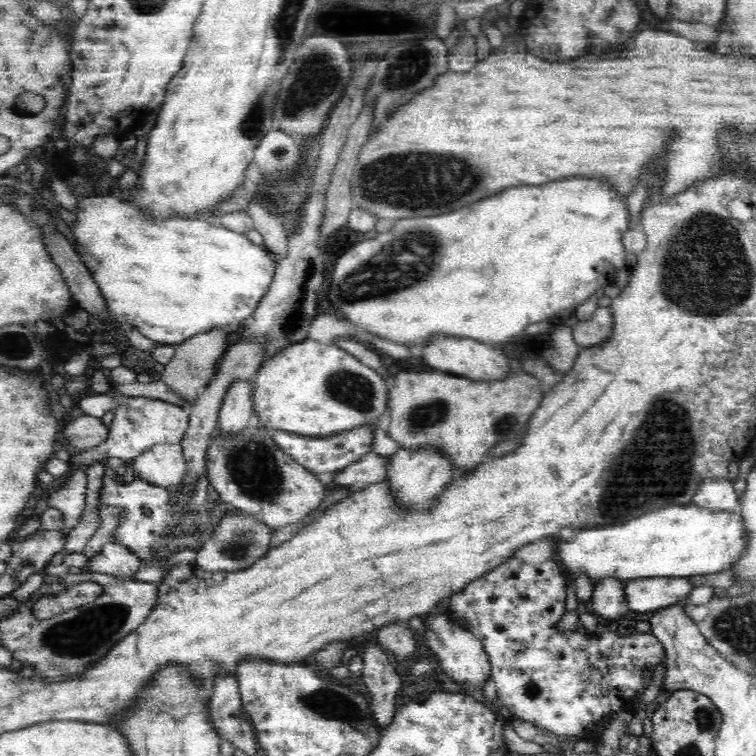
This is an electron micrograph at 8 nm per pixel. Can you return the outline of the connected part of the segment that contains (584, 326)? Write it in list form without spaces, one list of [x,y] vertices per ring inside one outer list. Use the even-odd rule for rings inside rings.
[[[598,307],[592,318],[578,321],[571,327],[574,340],[580,347],[596,345],[611,333],[611,310],[609,307]]]

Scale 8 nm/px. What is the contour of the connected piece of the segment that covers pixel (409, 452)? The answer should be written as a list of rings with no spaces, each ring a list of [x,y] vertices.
[[[431,444],[424,448],[416,448],[416,450],[402,448],[390,456],[385,482],[393,486],[393,492],[399,494],[399,500],[404,502],[404,505],[427,511],[436,500],[436,496],[444,490],[451,476],[456,474],[454,468],[453,458],[449,458],[443,450],[439,450]]]

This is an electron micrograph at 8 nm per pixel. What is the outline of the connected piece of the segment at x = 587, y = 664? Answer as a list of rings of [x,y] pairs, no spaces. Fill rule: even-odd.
[[[555,541],[530,543],[520,548],[514,556],[530,564],[528,578],[498,578],[497,567],[442,602],[446,604],[448,613],[464,620],[465,629],[482,641],[491,664],[491,677],[496,684],[499,703],[510,710],[512,718],[528,721],[558,736],[580,734],[580,738],[588,738],[592,734],[602,734],[604,726],[618,710],[626,708],[636,692],[640,694],[648,688],[644,670],[656,668],[658,662],[667,656],[664,645],[651,632],[620,638],[616,632],[608,632],[602,624],[598,626],[598,638],[584,636],[588,634],[584,628],[578,632],[558,632],[554,626],[564,614],[564,590],[567,586],[564,586],[566,578],[562,566],[552,562],[555,554]]]

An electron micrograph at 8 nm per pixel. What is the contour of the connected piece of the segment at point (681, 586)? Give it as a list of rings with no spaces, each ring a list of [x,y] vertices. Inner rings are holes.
[[[629,579],[625,593],[631,612],[655,612],[681,603],[693,588],[686,579]]]

